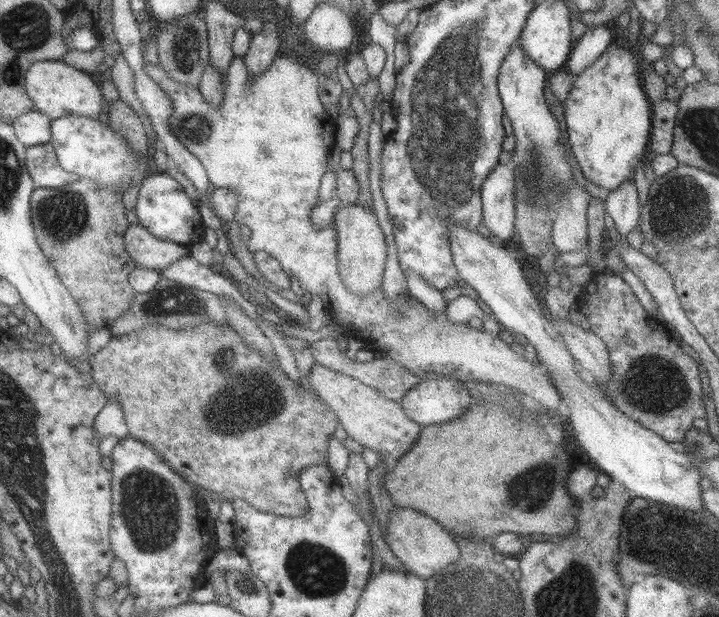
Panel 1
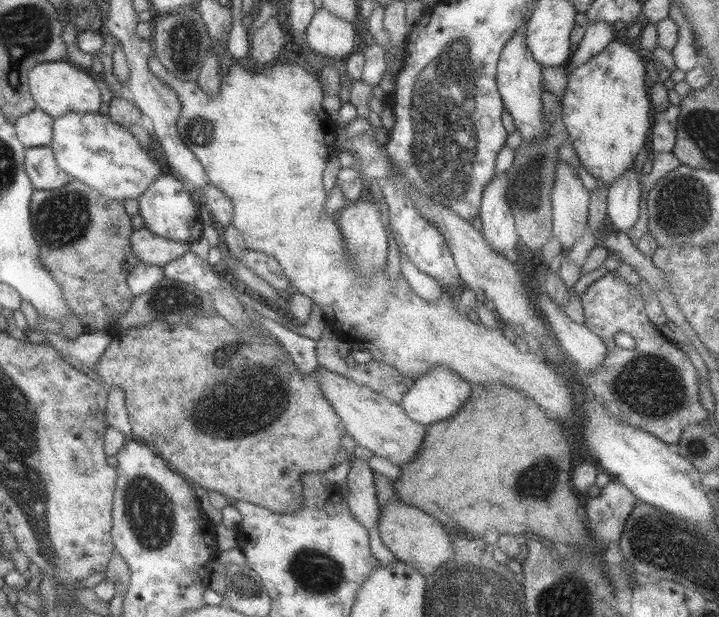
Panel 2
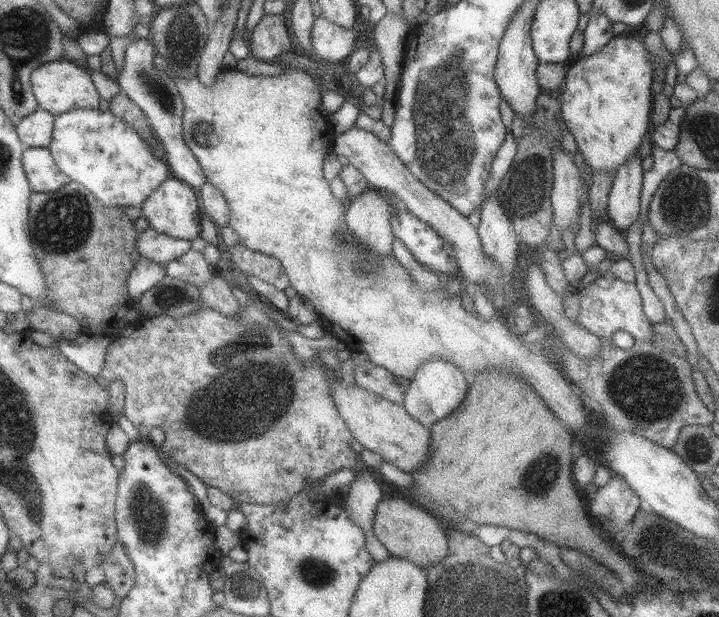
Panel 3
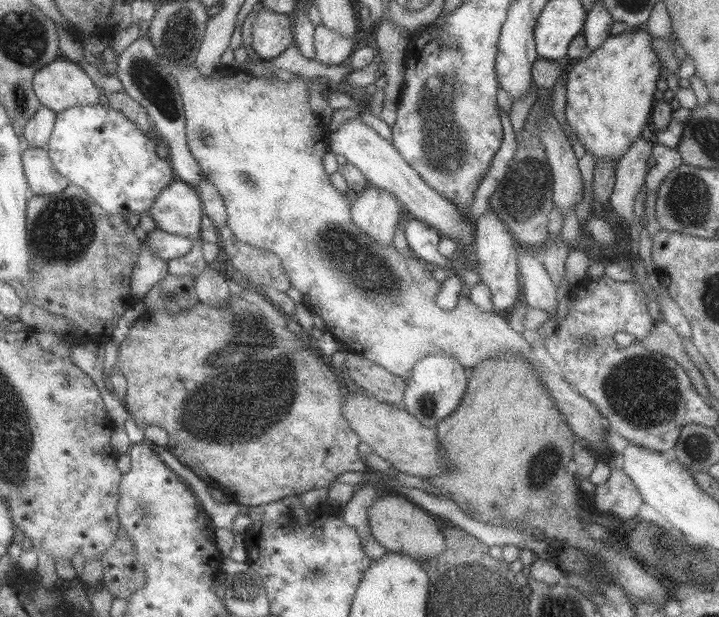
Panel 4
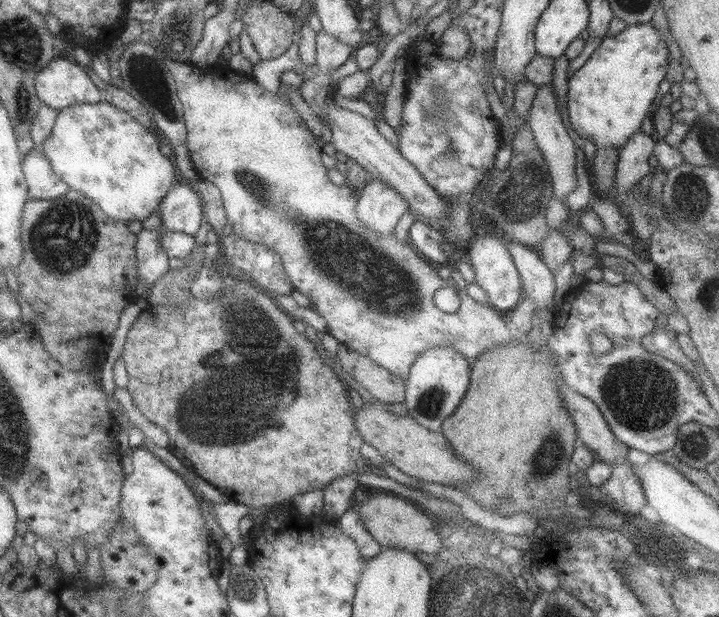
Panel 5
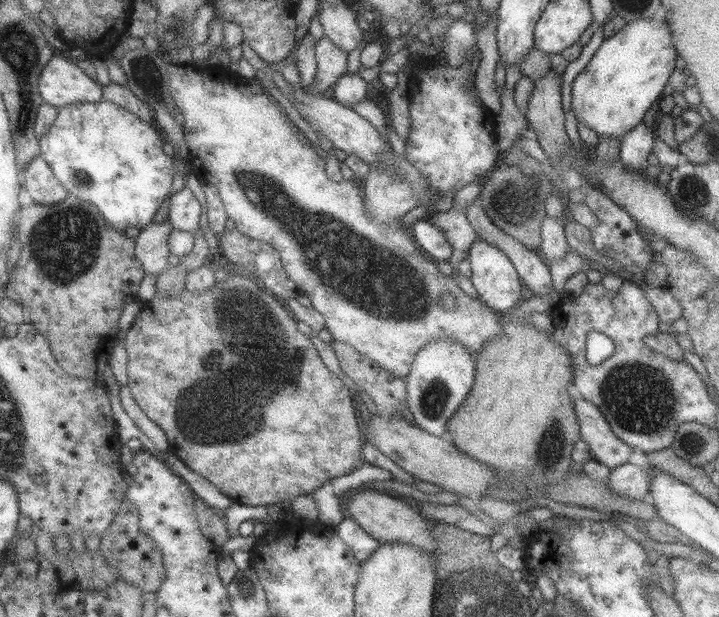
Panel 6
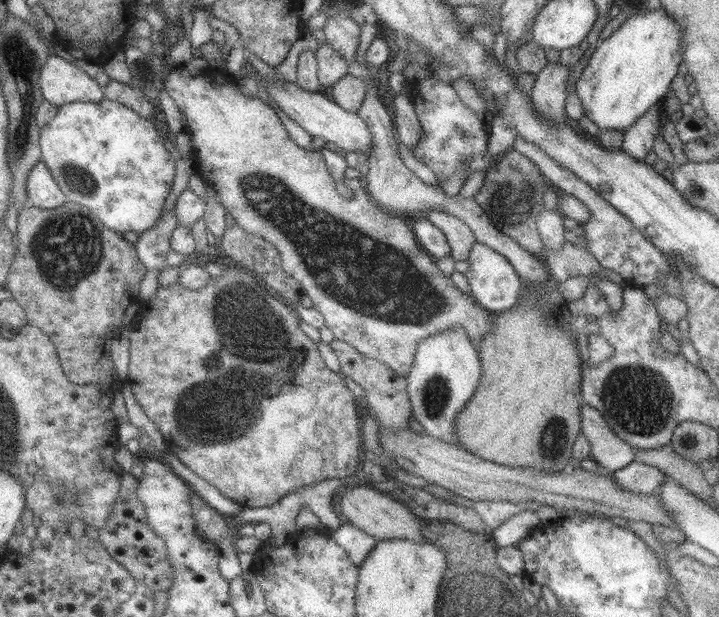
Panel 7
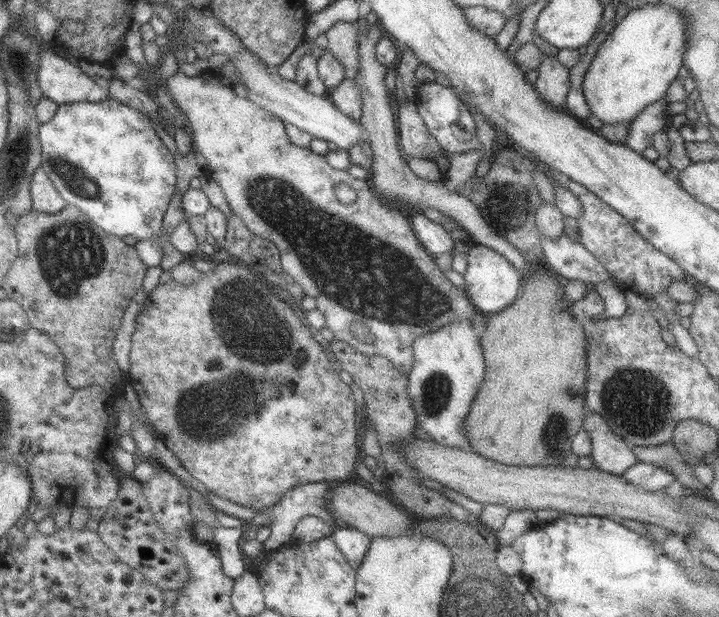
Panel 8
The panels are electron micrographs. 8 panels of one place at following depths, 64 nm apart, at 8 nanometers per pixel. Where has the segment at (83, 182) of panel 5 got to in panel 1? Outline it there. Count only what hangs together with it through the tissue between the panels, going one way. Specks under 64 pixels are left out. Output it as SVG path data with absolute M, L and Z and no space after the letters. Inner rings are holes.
M63 116L54 119L49 124L51 140L55 156L63 170L78 174L81 178L91 179L99 183L103 188L125 189L135 185L153 173L150 160L138 162L133 151L127 147L127 143L115 134L109 124L102 125L97 119L81 116Z

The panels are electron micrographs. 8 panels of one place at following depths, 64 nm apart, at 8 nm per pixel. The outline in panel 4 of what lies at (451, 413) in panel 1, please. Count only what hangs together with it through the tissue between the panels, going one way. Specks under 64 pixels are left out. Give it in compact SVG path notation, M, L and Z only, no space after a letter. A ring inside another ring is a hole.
M441 352L429 353L413 365L411 376L406 379L401 405L422 425L433 429L459 406L469 381L468 376L468 371L455 361L455 357Z

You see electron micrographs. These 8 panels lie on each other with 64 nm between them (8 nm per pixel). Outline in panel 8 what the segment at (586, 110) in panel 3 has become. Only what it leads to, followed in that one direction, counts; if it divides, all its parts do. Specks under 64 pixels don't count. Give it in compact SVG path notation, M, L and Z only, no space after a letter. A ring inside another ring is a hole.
M661 1L629 11L600 43L583 76L581 92L590 114L599 119L602 125L627 125L649 104L665 98L665 91L677 78L678 70L683 65L686 23L685 14Z

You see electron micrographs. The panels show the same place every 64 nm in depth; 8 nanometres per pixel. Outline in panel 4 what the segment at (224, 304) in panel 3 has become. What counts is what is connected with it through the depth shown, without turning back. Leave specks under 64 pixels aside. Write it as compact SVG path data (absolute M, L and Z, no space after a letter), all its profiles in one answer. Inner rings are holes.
M208 265L206 269L194 279L194 289L198 302L207 306L222 306L230 299L226 279L221 271L214 265Z

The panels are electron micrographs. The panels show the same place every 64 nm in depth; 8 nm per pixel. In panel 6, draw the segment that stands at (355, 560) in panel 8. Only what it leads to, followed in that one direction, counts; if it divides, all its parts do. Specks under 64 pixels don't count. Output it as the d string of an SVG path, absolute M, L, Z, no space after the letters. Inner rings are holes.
M345 515L334 527L336 535L346 544L353 552L355 560L363 563L378 547L378 542L367 534L353 517Z

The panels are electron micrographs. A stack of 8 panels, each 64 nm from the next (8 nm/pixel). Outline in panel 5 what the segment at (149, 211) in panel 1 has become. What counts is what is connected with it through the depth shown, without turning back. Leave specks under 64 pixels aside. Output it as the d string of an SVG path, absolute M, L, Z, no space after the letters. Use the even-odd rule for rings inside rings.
M186 181L172 185L157 206L161 228L195 236L201 224L201 201L197 195Z

